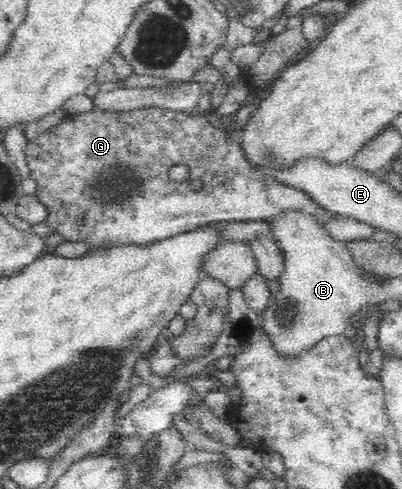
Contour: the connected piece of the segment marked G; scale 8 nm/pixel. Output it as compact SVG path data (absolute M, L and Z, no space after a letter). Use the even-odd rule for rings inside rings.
M149 107L134 111L93 108L88 113L68 113L61 123L28 141L25 154L30 178L37 182L37 199L49 212L43 223L67 241L80 241L99 249L147 245L203 224L271 220L290 212L311 214L323 225L336 218L303 190L279 183L263 170L255 169L247 162L237 135L214 127L207 117L193 117L187 112ZM177 164L190 167L190 177L203 183L201 189L191 189L189 181L178 184L169 180L167 173Z

